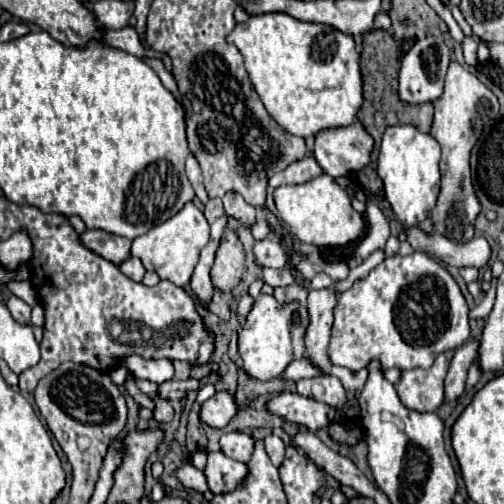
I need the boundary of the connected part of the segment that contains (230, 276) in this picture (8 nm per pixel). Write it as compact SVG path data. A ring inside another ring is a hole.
M227 228L217 248L215 264L211 268L211 282L221 292L231 292L245 272L245 250L237 234Z

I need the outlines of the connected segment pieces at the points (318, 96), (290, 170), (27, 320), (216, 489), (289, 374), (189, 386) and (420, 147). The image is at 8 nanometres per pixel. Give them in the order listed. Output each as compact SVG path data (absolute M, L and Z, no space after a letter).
M273 12L251 16L247 22L237 24L235 30L227 36L227 42L239 48L255 92L259 94L267 112L287 132L301 138L313 138L321 130L343 128L355 122L355 114L363 102L362 75L360 55L355 52L353 38L349 34L343 34L327 24L301 22L287 14Z
M307 156L299 162L293 162L285 170L277 172L275 176L271 176L269 186L277 188L277 186L283 186L283 184L305 184L305 182L309 182L309 180L321 176L321 174L323 174L323 170L321 170L321 166L317 166L315 158Z
M11 296L11 298L7 300L7 308L9 308L11 316L13 316L19 324L31 326L31 306L27 306L23 300Z
M209 452L205 476L213 494L229 494L247 478L247 466L227 458L223 452Z
M301 358L301 360L291 362L291 364L287 366L287 370L283 372L283 378L289 378L289 380L297 382L297 380L301 380L301 378L313 378L313 376L319 376L319 374L321 374L321 372L319 372L315 366L311 366L307 358Z
M189 378L187 382L169 380L169 382L163 382L163 384L159 386L159 392L161 392L161 396L165 396L167 400L173 400L173 398L183 398L183 396L190 391L198 391L199 386L200 381L193 378Z
M389 126L381 140L377 174L385 186L389 200L401 226L419 226L437 202L439 194L439 158L441 148L431 134L421 134L413 126Z

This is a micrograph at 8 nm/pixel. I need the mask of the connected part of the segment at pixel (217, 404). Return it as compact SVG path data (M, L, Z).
M219 390L213 398L209 398L205 404L201 404L201 420L209 424L211 428L225 428L235 416L239 408L235 402L235 396L227 390Z

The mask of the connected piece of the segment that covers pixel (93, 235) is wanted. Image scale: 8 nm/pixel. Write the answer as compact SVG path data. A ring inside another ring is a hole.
M85 230L79 238L87 250L93 250L95 254L113 264L121 264L125 258L129 258L131 240L127 238L109 234L105 230Z

